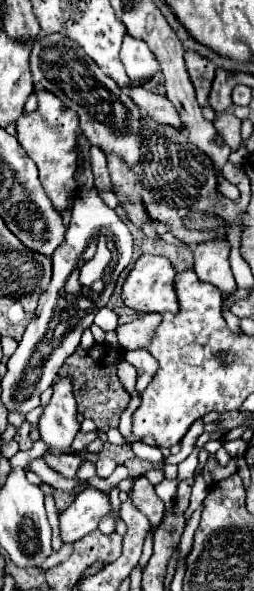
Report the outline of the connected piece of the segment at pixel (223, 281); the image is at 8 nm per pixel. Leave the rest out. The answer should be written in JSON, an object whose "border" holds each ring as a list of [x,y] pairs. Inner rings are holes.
{"border":[[[215,238],[195,246],[195,272],[201,282],[209,282],[223,292],[237,290],[229,266],[229,242],[225,238]]]}

